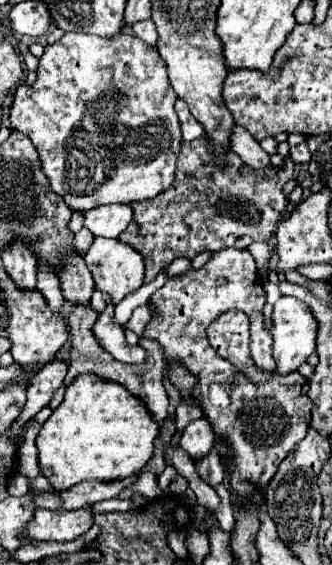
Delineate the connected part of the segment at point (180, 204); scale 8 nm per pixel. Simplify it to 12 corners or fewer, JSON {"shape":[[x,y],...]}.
{"shape":[[205,136],[171,188],[131,204],[117,240],[145,282],[181,256],[267,242],[287,210],[289,156],[243,178]]}

